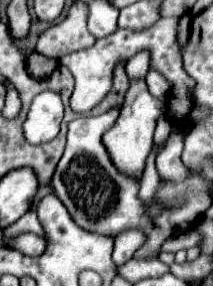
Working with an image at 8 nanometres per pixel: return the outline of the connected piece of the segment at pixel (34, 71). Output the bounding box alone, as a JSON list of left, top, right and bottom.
[28,54,58,78]

